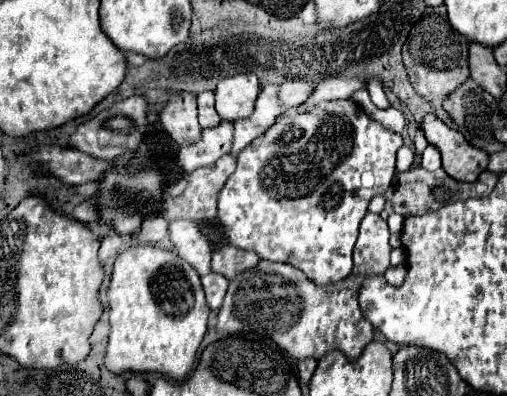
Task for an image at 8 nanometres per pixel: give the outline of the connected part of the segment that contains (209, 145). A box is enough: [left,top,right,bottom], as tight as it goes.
[177,121,233,173]

